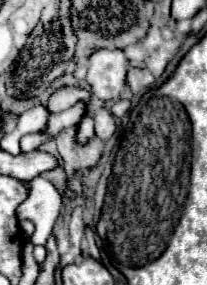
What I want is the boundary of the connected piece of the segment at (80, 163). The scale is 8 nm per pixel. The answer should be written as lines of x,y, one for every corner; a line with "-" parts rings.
72,126
72,128
62,130
56,136
58,152
60,152
62,164
64,164
69,178
72,178
77,172
86,172
86,170
94,168
100,160
102,148
104,148
104,142
98,136
90,138
86,144
80,144
76,140
76,130
78,128

